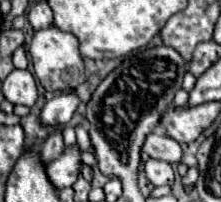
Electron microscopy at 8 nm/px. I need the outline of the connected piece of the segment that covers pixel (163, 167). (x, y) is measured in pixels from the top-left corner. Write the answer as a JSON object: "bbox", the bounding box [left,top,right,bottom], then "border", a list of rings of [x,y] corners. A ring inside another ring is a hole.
{"bbox":[145,160,175,186],"border":[[[147,160],[145,162],[145,176],[155,184],[155,186],[163,186],[163,184],[173,184],[175,182],[175,172],[167,162],[155,162],[155,160]]]}

